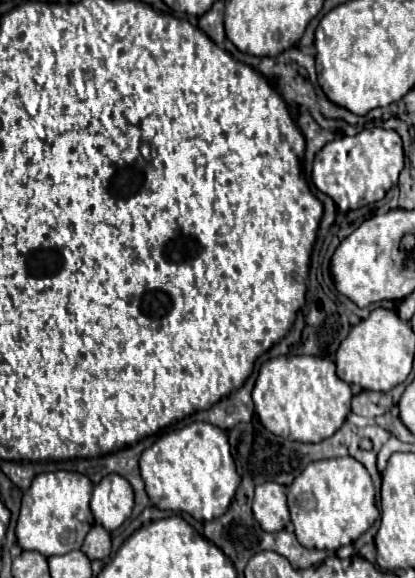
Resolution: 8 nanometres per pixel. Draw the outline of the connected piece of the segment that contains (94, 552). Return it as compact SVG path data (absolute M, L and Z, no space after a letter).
M95 524L95 526L89 530L89 534L87 534L81 550L83 550L91 560L95 560L95 558L99 558L99 560L107 558L107 556L111 554L111 536L109 536L109 532L107 532L101 524Z

